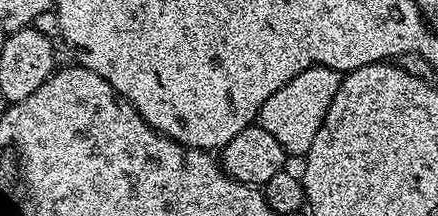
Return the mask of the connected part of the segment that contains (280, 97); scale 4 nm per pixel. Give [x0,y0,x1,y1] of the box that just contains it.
[259,66,342,157]

